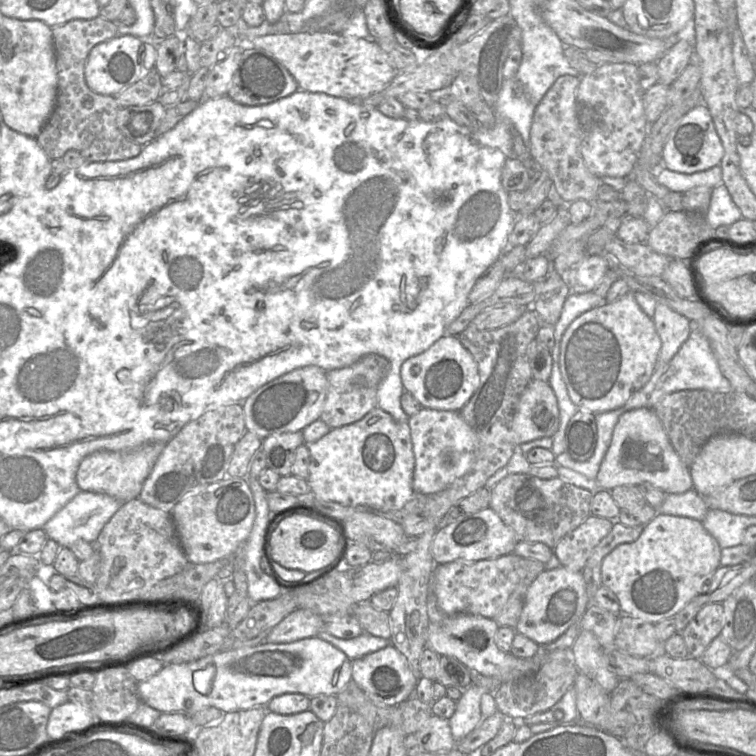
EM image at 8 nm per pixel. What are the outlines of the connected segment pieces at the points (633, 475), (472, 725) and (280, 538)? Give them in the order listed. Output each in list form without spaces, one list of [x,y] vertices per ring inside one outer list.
[[[638,408],[622,414],[614,428],[611,444],[596,477],[603,490],[648,482],[666,494],[681,494],[694,488],[689,467],[674,449],[653,408]]]
[[[470,685],[457,701],[456,711],[448,720],[455,742],[459,742],[472,732],[483,720],[481,698],[485,689]]]
[[[295,514],[282,519],[269,542],[270,557],[284,569],[307,573],[330,564],[340,550],[338,533],[330,525],[312,517]]]

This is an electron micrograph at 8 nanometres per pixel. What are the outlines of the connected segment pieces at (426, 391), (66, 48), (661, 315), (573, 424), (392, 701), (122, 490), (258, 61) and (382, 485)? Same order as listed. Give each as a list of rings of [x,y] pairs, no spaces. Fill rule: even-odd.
[[[445,335],[421,354],[407,359],[401,366],[400,377],[409,392],[423,408],[459,412],[479,385],[478,364],[457,336]]]
[[[101,16],[93,19],[74,19],[53,29],[54,47],[58,71],[58,97],[56,107],[47,123],[35,138],[50,159],[61,159],[68,150],[77,150],[89,162],[120,161],[139,155],[141,144],[130,141],[117,126],[117,113],[120,106],[114,96],[102,95],[92,91],[86,81],[84,69],[90,51],[98,44],[118,36],[116,22]]]
[[[659,303],[653,321],[661,339],[657,366],[665,366],[688,340],[694,323],[668,306]]]
[[[579,410],[566,428],[566,452],[577,462],[587,461],[595,452],[597,439],[595,414]]]
[[[392,644],[352,661],[352,680],[378,706],[393,706],[413,696],[419,679],[416,678],[406,657]]]
[[[161,442],[147,443],[125,452],[96,451],[86,456],[78,466],[76,482],[80,491],[108,495],[122,503],[139,497],[143,484],[149,476],[163,449]]]
[[[240,41],[244,49],[234,73],[227,95],[236,103],[254,107],[271,104],[299,90],[289,71],[270,53]]]
[[[378,407],[355,423],[331,429],[308,448],[307,482],[312,495],[319,500],[378,513],[398,513],[415,495],[410,427]]]

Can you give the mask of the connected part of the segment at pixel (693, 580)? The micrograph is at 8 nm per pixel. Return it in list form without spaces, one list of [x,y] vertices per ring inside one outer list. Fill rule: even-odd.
[[[658,513],[647,523],[640,537],[632,543],[618,545],[602,561],[602,585],[617,596],[621,615],[629,615],[650,623],[670,618],[698,596],[706,580],[721,566],[721,547],[701,521]]]

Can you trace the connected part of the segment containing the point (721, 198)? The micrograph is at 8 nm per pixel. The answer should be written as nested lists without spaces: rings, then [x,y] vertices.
[[[723,183],[714,187],[706,212],[709,225],[716,229],[719,226],[730,226],[742,218],[741,211],[733,202],[727,187]]]

